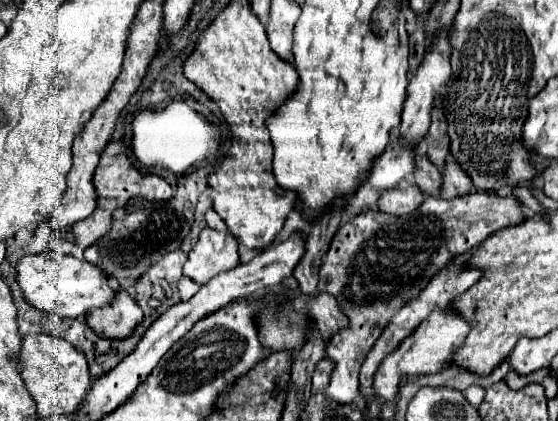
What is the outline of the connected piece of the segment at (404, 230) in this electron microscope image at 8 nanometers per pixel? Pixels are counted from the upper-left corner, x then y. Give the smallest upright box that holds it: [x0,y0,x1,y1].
[318,192,522,404]

